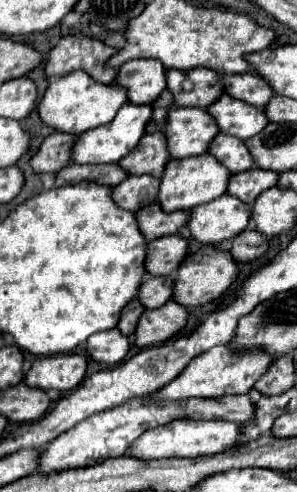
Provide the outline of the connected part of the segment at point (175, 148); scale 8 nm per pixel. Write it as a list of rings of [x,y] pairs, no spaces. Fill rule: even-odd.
[[[173,108],[167,118],[165,136],[171,158],[205,154],[219,134],[219,126],[203,108]]]

